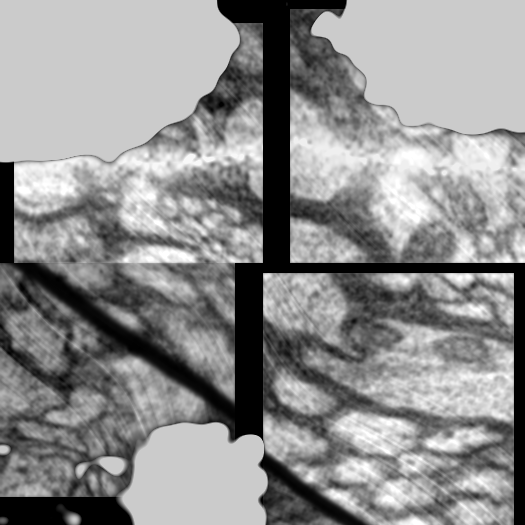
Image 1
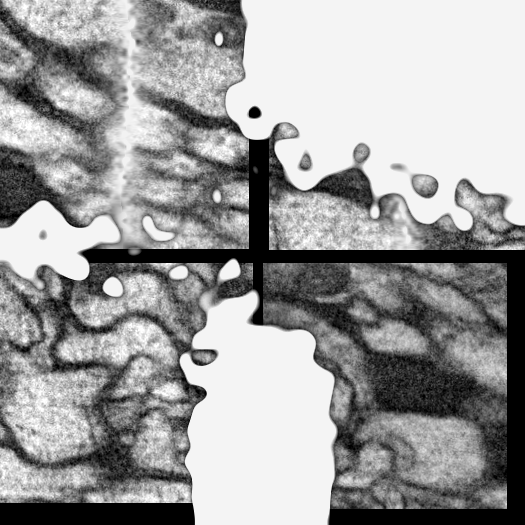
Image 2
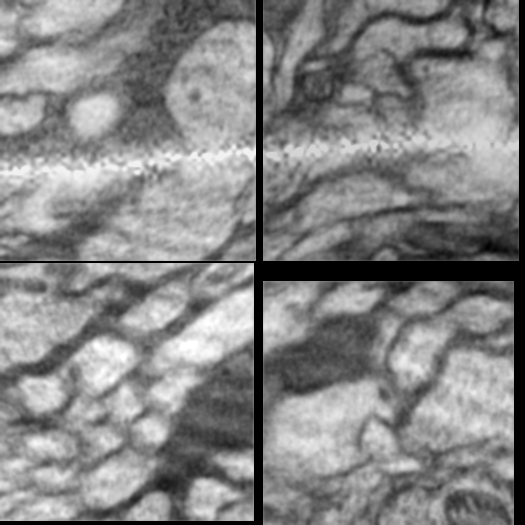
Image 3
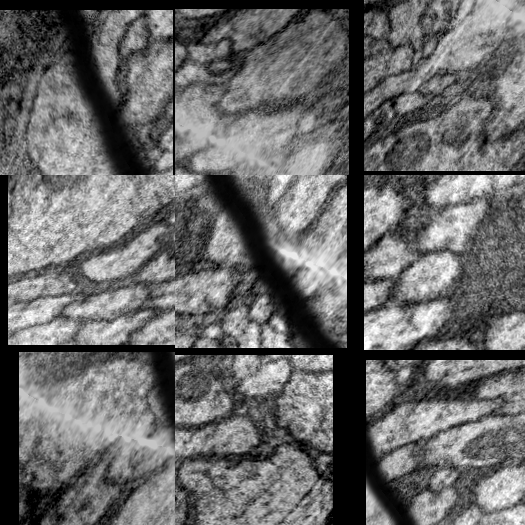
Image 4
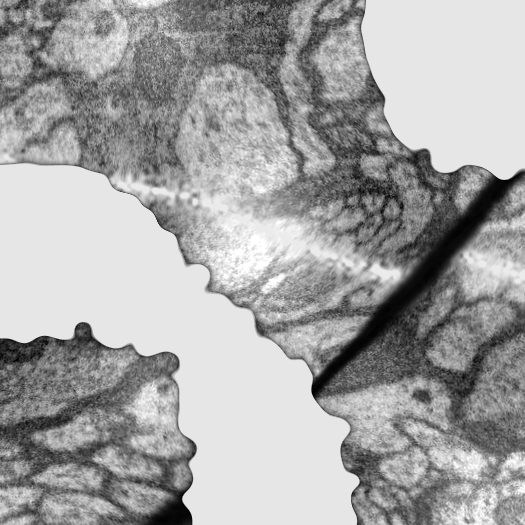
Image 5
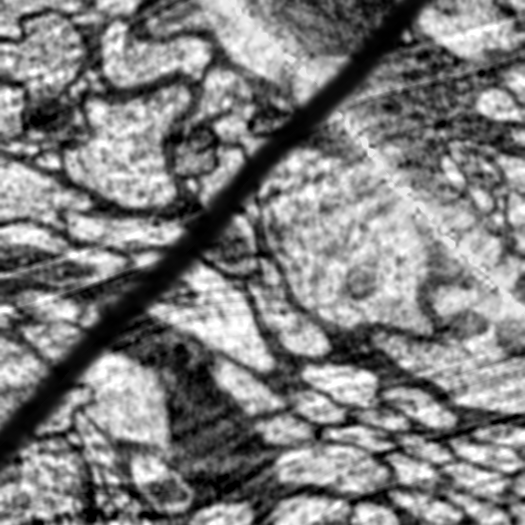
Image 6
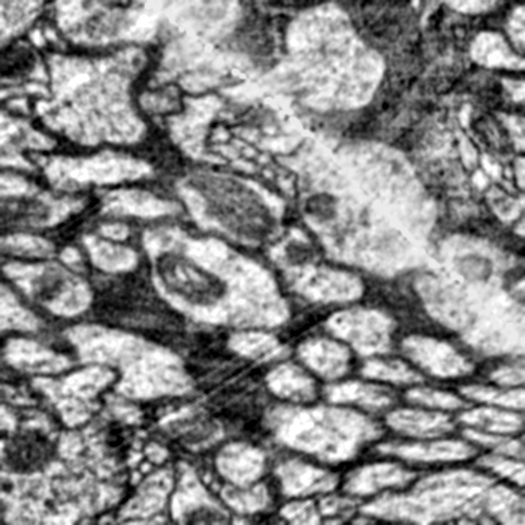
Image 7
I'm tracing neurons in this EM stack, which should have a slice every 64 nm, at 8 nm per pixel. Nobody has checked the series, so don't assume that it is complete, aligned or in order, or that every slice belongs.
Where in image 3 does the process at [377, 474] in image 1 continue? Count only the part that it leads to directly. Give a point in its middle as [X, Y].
[128, 401]

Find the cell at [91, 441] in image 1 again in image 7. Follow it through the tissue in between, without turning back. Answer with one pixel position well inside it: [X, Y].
[158, 453]

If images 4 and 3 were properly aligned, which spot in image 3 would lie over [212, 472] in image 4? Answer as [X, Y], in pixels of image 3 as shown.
[430, 69]

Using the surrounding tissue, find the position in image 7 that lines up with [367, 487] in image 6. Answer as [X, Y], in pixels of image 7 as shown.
[371, 456]

